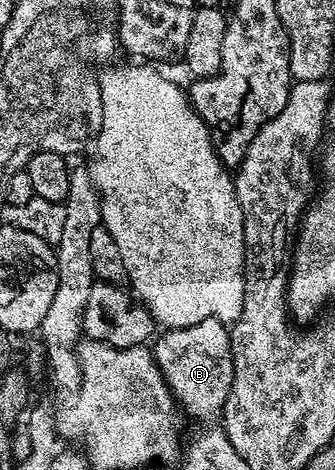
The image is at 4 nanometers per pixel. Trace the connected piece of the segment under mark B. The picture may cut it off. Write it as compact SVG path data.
M206 319L197 321L197 325L172 327L162 333L164 335L159 340L154 340L153 354L176 404L197 419L211 419L214 415L216 418L233 385L233 353L228 324L219 319Z

